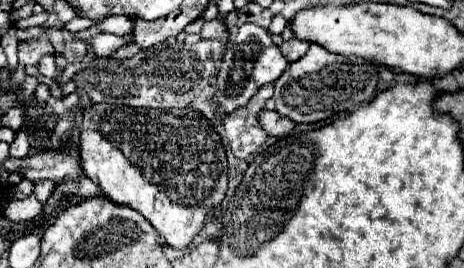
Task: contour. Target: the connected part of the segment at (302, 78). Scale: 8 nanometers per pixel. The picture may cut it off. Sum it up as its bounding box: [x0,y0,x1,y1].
[274,44,378,122]

